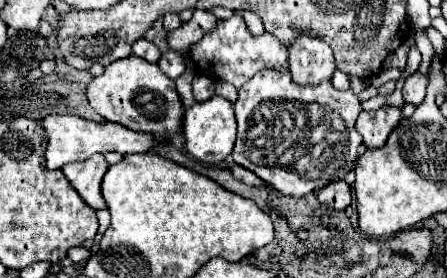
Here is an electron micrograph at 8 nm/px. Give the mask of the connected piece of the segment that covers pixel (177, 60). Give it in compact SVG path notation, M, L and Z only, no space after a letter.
M166 51L162 53L160 61L158 61L158 67L170 77L170 79L176 79L184 73L186 65L184 65L184 55L182 53L174 53L174 51Z

